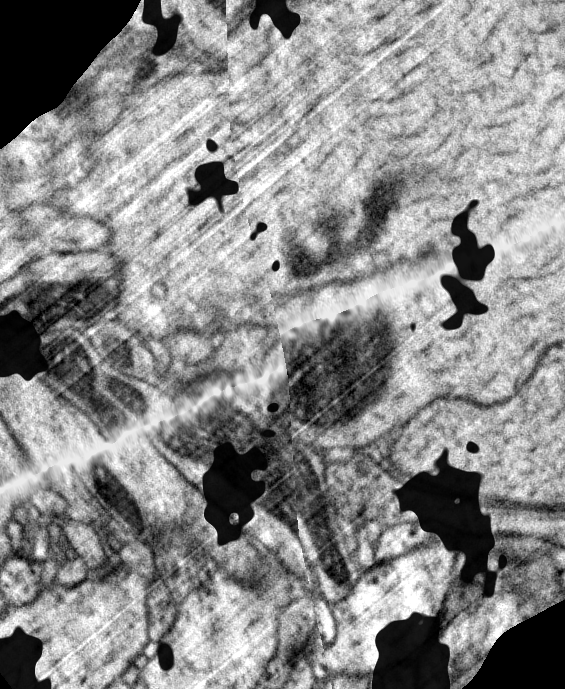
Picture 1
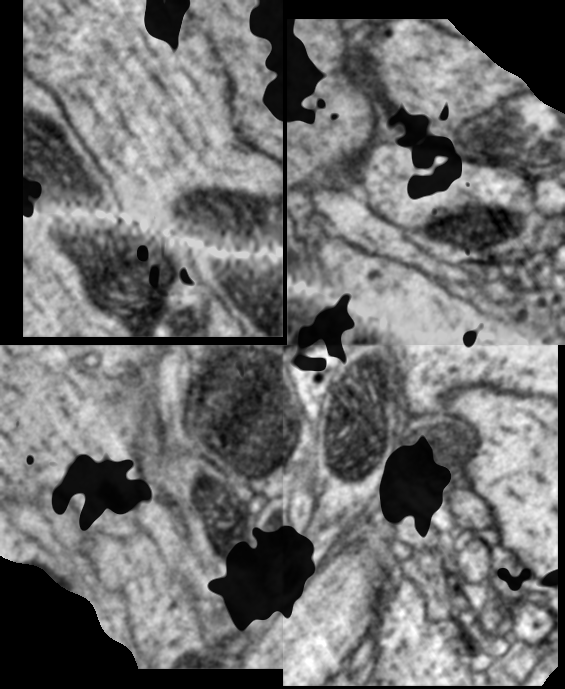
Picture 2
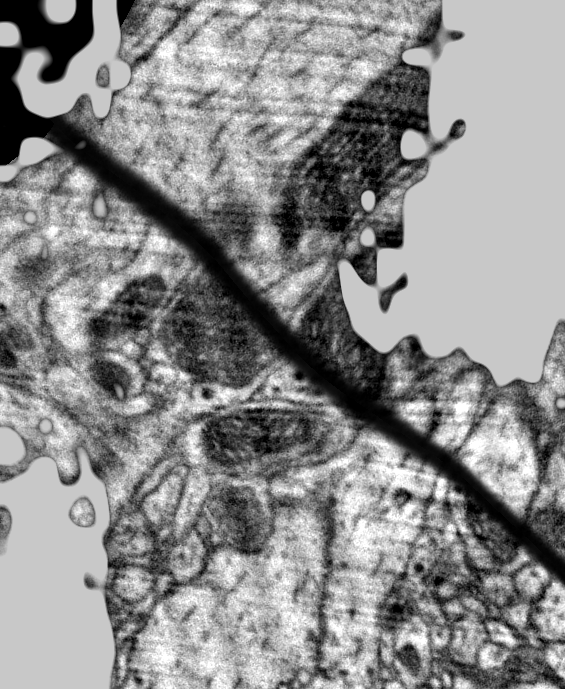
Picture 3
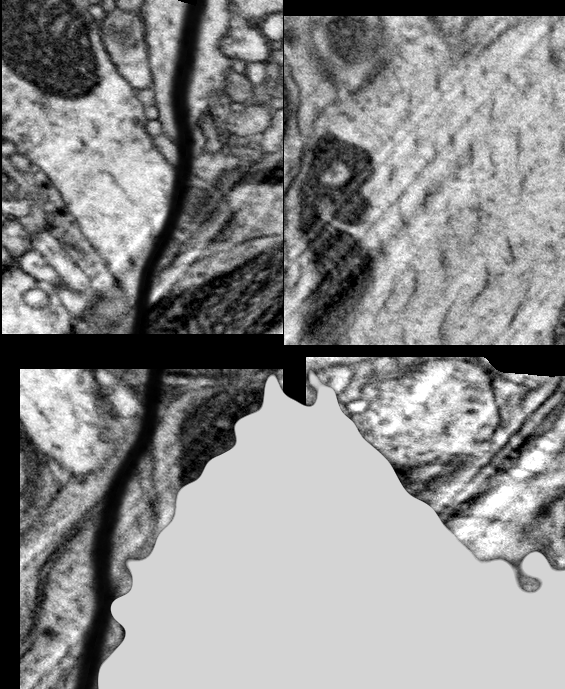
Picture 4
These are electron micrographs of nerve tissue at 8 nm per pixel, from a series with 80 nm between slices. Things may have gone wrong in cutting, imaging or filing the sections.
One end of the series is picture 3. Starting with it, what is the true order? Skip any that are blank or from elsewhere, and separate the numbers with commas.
3, 2, 4, 1

